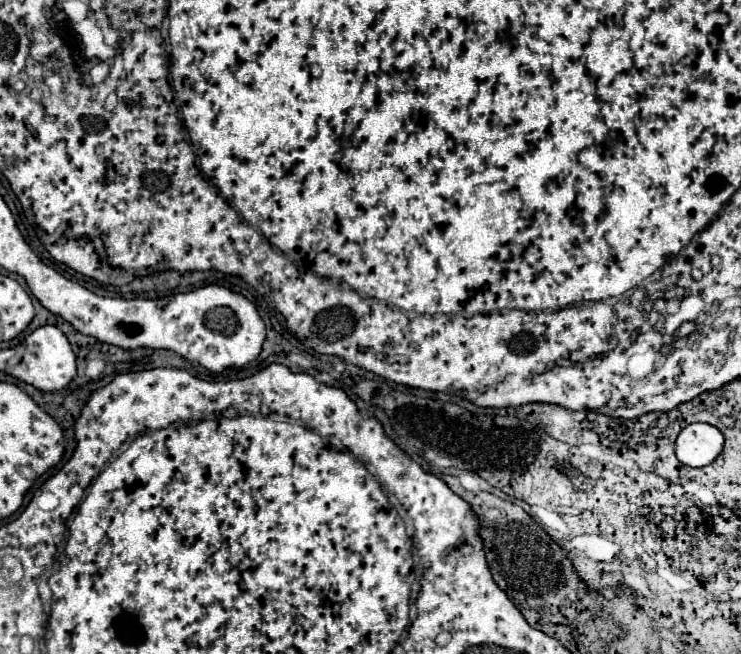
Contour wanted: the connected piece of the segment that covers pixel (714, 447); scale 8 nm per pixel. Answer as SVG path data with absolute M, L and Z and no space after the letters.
M692 423L682 431L675 441L675 453L688 467L710 465L724 449L724 435L714 425Z

